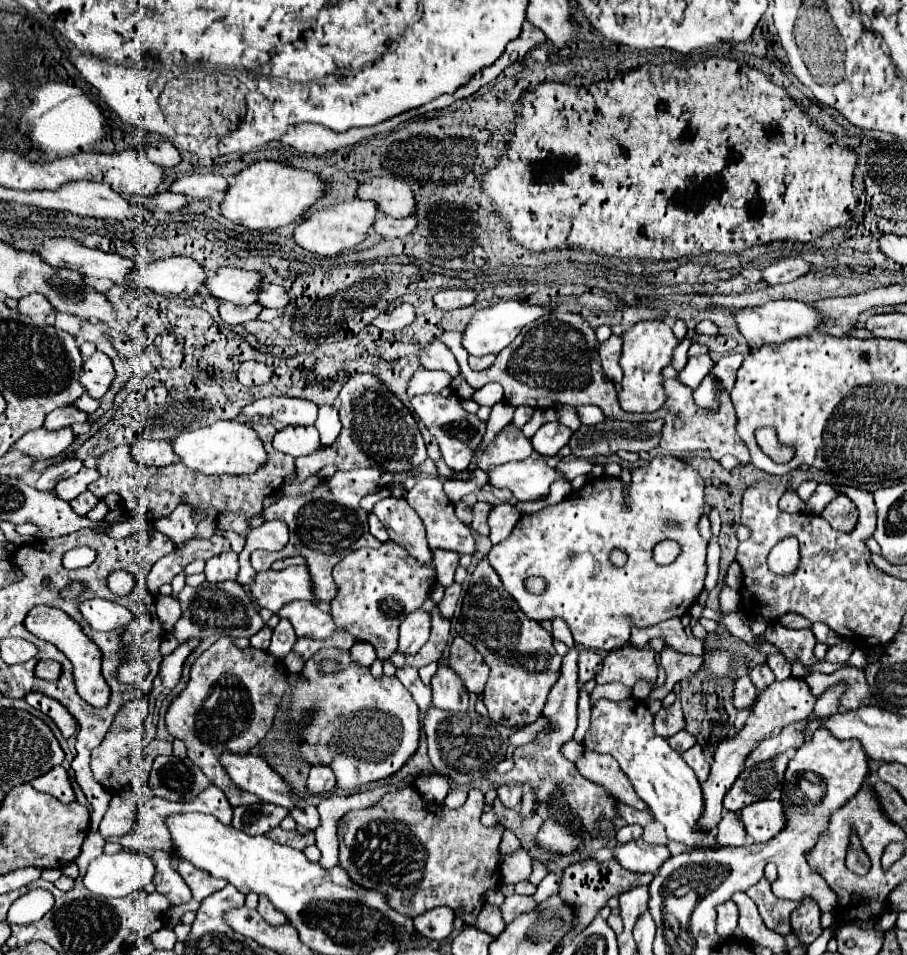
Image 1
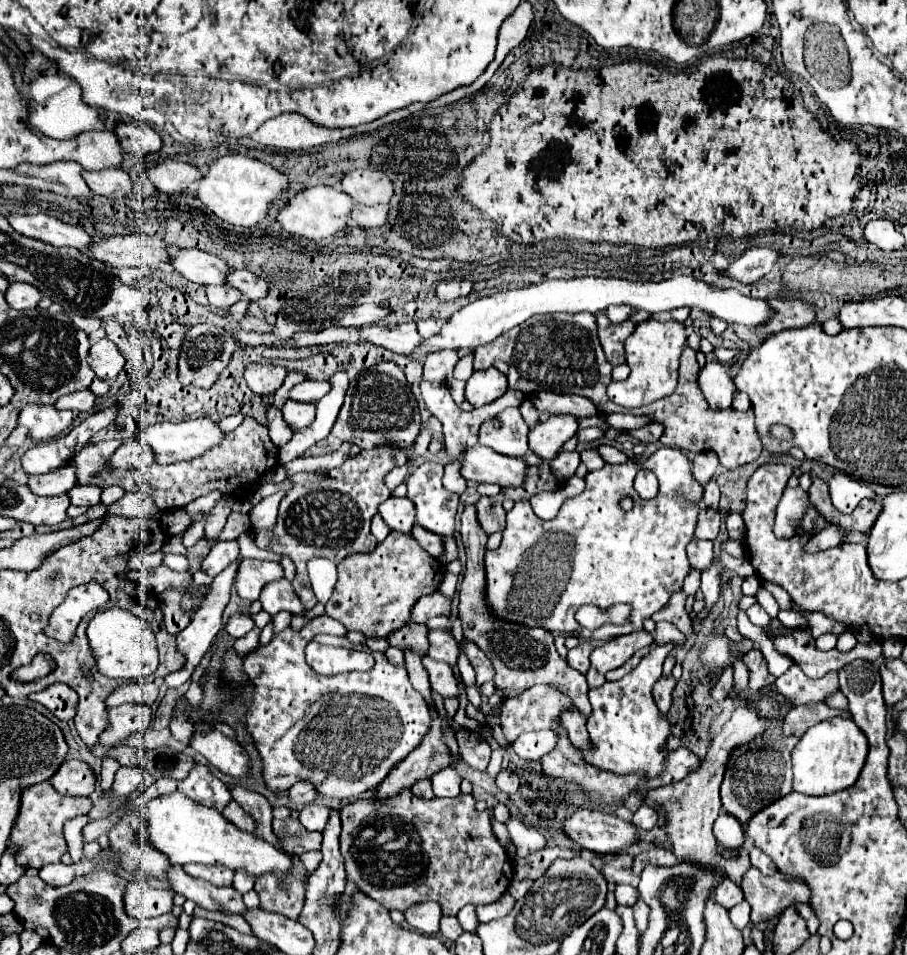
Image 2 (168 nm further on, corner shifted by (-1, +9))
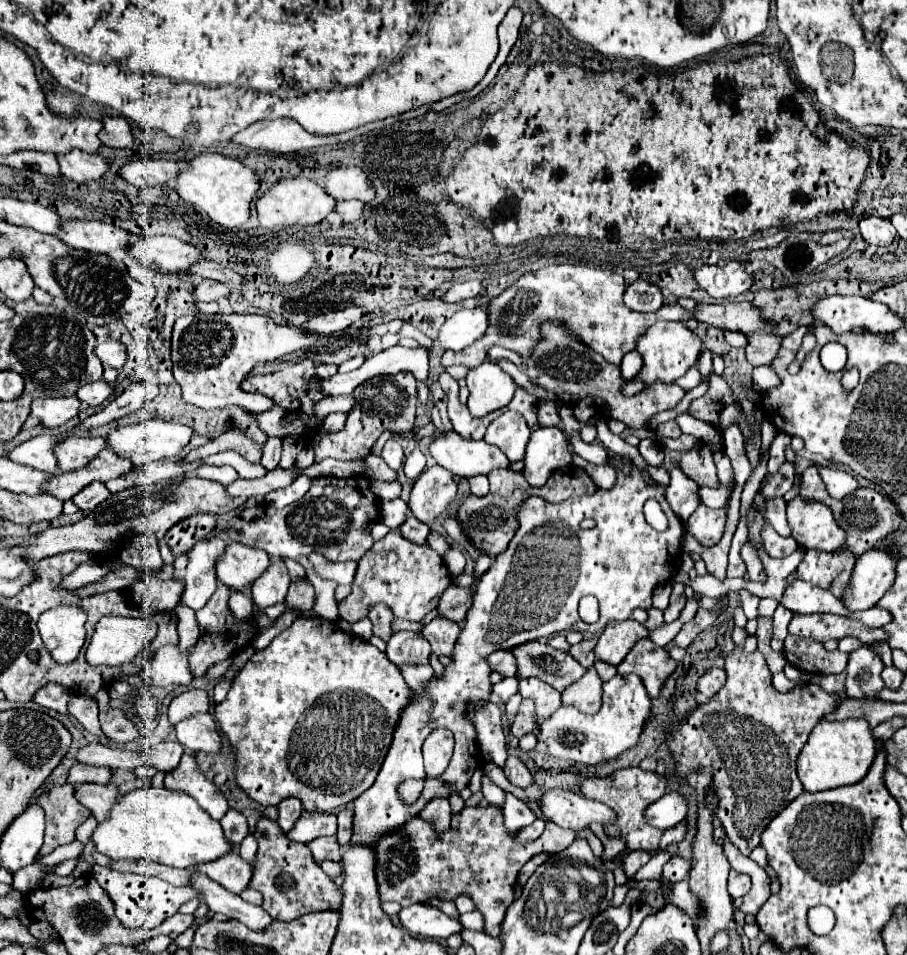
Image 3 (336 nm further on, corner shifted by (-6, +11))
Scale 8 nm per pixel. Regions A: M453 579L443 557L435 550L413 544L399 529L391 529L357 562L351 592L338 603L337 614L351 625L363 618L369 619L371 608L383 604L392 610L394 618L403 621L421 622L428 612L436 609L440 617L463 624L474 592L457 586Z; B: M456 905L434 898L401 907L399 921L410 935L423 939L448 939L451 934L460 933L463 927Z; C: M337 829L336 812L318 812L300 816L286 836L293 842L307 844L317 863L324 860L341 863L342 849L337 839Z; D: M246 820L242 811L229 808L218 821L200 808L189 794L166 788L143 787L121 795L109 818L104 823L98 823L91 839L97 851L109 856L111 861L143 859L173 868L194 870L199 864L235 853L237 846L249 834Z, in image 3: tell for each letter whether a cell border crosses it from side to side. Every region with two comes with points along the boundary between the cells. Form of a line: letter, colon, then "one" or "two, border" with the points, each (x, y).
A: two, border (452, 582), (437, 599), (436, 608)
B: two, border (426, 903), (439, 907), (458, 921)
C: two, border (336, 835), (321, 835), (306, 843)
D: two, border (220, 821), (219, 824), (223, 833), (236, 847)

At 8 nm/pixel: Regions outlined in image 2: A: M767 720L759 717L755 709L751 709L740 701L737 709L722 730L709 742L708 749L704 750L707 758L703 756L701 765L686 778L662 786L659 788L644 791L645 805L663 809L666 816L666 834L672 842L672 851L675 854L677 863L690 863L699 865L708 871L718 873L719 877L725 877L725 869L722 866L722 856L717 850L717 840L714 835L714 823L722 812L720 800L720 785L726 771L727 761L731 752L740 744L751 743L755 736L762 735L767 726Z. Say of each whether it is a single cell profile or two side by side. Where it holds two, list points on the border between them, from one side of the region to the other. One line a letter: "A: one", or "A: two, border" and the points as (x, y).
A: one

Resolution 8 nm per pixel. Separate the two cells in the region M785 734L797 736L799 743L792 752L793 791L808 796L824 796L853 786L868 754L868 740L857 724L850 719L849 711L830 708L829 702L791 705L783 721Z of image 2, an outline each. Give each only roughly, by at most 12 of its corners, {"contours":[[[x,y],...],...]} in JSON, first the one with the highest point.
{"contours":[[[829,702],[791,705],[785,734],[802,738],[809,728],[849,711]],[[832,718],[792,752],[793,791],[824,796],[853,786],[868,740]]]}

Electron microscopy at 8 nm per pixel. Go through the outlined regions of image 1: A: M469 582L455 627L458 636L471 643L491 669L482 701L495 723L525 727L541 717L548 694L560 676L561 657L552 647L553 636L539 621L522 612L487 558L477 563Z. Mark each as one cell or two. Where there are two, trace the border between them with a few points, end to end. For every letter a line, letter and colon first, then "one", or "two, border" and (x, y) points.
A: one

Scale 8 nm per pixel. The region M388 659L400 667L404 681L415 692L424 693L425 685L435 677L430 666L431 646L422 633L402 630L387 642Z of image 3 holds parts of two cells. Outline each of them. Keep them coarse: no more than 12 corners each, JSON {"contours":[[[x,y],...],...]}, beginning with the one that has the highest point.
{"contours":[[[402,630],[386,655],[400,666],[430,665],[431,646],[422,633]],[[403,665],[404,681],[419,693],[424,693],[431,677],[430,665]]]}

